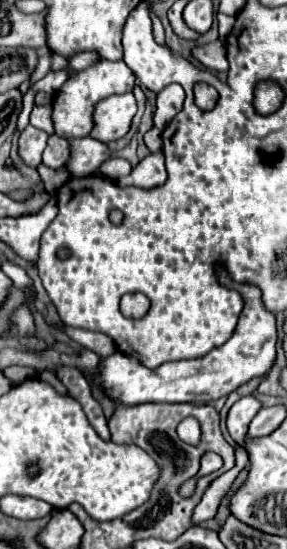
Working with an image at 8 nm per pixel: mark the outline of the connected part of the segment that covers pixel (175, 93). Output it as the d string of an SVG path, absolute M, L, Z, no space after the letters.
M170 84L156 95L156 109L153 125L164 130L169 122L180 112L184 102L184 89L179 84Z

